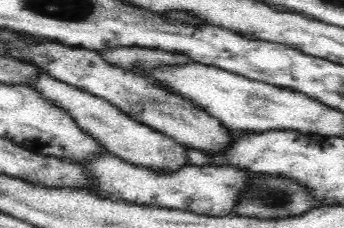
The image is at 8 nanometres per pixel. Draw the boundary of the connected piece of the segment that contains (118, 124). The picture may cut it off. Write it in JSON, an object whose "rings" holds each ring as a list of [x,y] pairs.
{"rings":[[[40,74],[29,86],[67,111],[74,118],[78,127],[89,133],[110,154],[114,154],[134,166],[146,167],[154,172],[167,174],[191,164],[187,160],[187,149],[182,144],[176,143],[172,138],[154,130],[154,128],[132,119],[105,99],[58,81],[48,74]]]}

